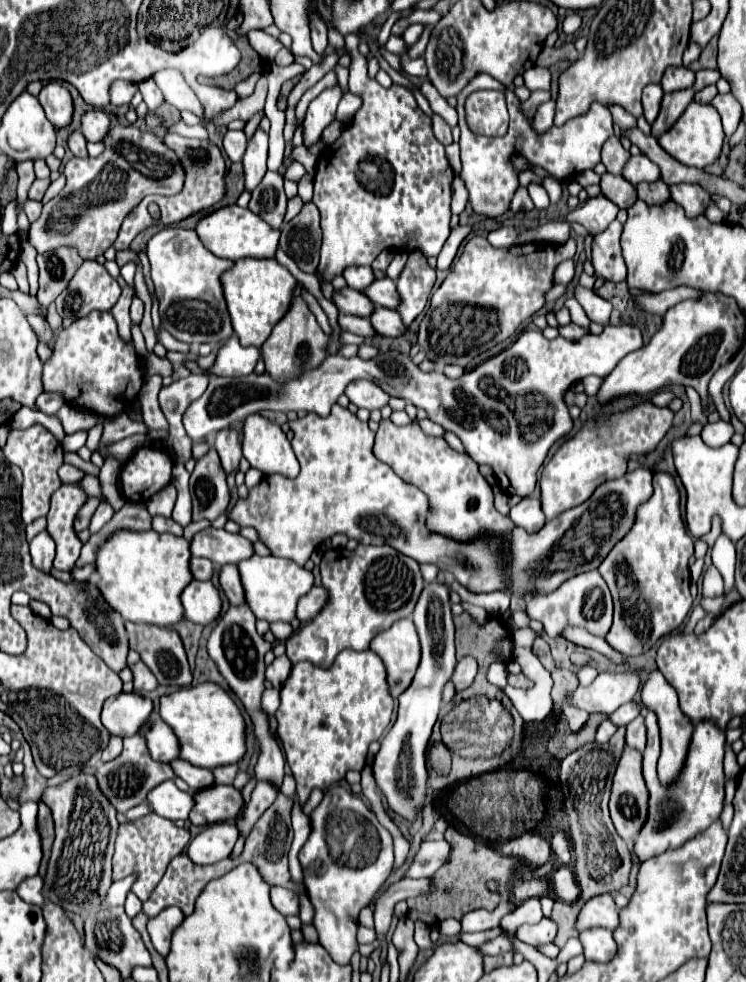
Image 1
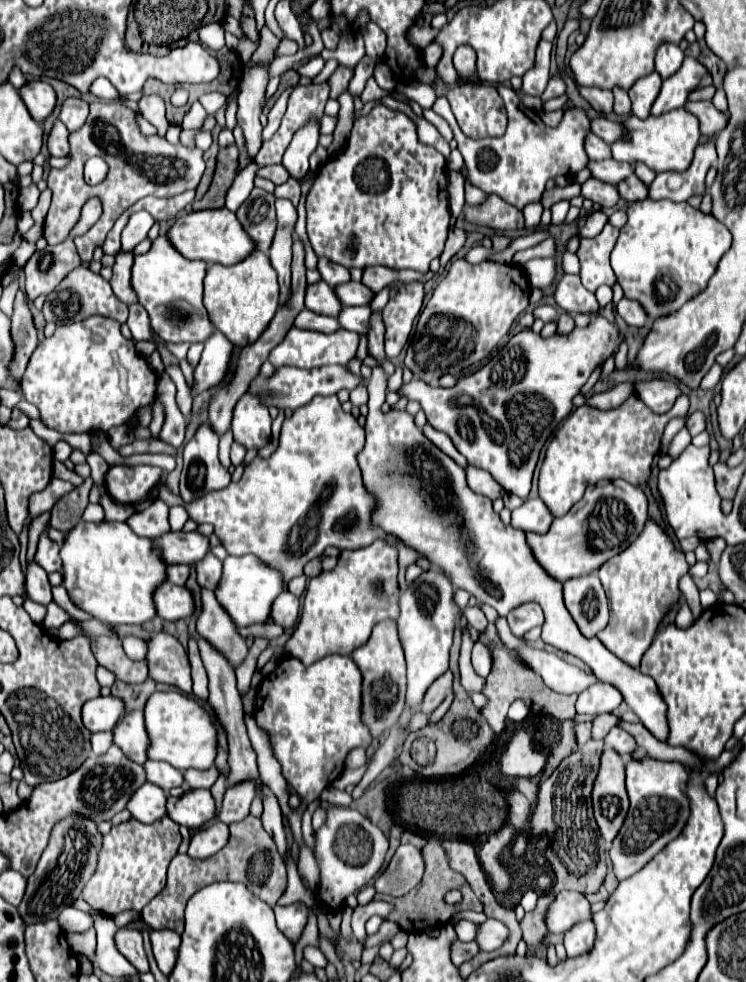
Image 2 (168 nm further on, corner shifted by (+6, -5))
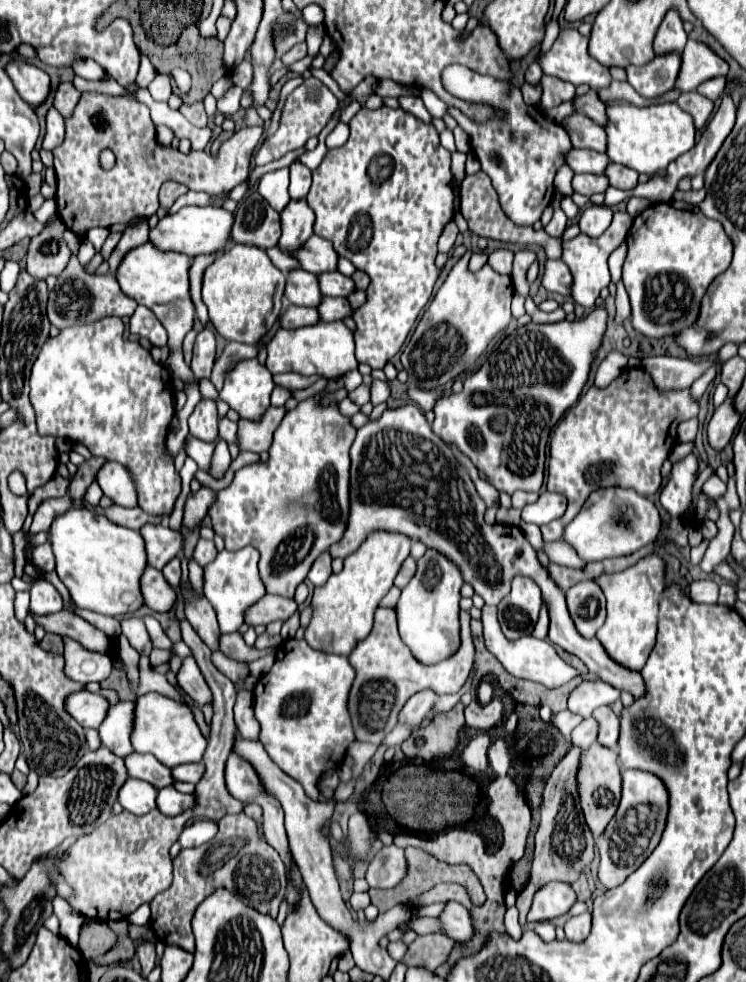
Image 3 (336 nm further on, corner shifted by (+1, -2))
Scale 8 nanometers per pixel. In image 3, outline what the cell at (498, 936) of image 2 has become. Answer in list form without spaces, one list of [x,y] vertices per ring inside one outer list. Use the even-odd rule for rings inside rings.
[[[448,901],[444,911],[438,915],[438,921],[442,923],[442,933],[458,943],[464,943],[472,937],[472,919],[466,907],[462,907],[456,901]]]

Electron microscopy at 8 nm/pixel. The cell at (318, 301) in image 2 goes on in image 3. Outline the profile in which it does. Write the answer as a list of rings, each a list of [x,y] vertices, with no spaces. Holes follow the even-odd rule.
[[[292,269],[286,279],[284,297],[292,305],[304,305],[304,307],[316,307],[322,299],[322,293],[318,289],[316,275],[304,271],[304,269]]]

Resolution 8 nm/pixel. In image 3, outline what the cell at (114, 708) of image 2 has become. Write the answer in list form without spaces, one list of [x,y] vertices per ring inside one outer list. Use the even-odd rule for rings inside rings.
[[[76,691],[66,697],[68,713],[84,727],[84,729],[98,729],[98,725],[104,721],[106,711],[108,711],[108,701],[90,691]]]

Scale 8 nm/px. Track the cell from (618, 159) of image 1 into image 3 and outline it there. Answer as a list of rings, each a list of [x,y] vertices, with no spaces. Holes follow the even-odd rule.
[[[584,113],[568,115],[562,121],[564,129],[570,135],[570,141],[576,149],[594,149],[598,153],[606,151],[606,133],[600,125],[596,125],[590,117]]]

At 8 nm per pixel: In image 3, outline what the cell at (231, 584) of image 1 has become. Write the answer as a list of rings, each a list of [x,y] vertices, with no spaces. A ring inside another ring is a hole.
[[[198,539],[196,549],[194,549],[194,559],[204,567],[206,563],[210,563],[216,557],[216,547],[214,541],[206,541],[206,539]]]

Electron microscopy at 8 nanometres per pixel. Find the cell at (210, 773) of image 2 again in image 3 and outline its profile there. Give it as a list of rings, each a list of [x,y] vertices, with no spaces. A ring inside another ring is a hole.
[[[186,763],[186,765],[172,767],[170,771],[172,771],[172,779],[174,781],[186,781],[186,783],[194,785],[204,775],[204,765],[202,763]]]

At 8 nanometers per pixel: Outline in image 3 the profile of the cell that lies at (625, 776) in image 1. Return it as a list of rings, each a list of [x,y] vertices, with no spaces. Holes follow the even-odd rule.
[[[600,743],[590,745],[588,749],[582,751],[576,781],[578,781],[578,797],[580,797],[580,809],[584,813],[584,821],[592,829],[592,835],[598,837],[606,829],[608,821],[612,819],[612,815],[616,813],[618,803],[620,803],[622,775],[620,775],[618,755]]]

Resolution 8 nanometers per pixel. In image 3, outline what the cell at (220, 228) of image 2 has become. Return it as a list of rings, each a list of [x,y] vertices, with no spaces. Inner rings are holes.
[[[182,207],[178,213],[170,213],[160,217],[158,225],[150,229],[150,243],[160,251],[176,251],[188,257],[196,257],[202,253],[226,251],[230,233],[232,233],[234,215],[222,207]]]

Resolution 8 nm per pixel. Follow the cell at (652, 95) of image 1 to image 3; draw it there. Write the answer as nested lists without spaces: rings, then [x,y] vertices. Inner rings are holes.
[[[680,53],[656,55],[646,65],[628,65],[626,79],[628,83],[644,97],[656,97],[670,91],[676,83],[682,57]]]

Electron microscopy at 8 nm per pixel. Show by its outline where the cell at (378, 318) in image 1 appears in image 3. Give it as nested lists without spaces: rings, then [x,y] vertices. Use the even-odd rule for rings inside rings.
[[[322,297],[316,309],[320,313],[320,321],[340,321],[346,315],[352,315],[352,307],[344,297]]]

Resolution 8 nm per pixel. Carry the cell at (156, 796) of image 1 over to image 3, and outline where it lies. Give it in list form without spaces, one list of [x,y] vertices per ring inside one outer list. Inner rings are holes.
[[[128,779],[120,787],[118,803],[134,815],[146,815],[148,811],[156,809],[156,795],[158,795],[158,791],[152,785],[148,785],[146,781]]]

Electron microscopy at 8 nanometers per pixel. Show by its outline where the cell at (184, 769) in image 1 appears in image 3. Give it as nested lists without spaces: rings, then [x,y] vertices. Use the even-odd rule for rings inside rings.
[[[130,753],[124,757],[124,767],[128,769],[128,777],[144,779],[156,789],[162,789],[166,785],[172,785],[172,775],[166,765],[160,765],[160,761],[152,755],[140,755],[140,753]]]

